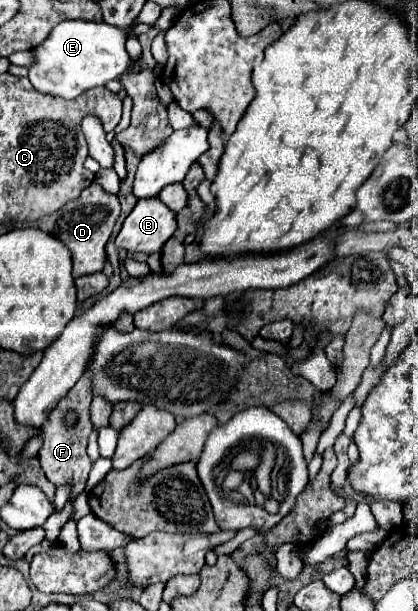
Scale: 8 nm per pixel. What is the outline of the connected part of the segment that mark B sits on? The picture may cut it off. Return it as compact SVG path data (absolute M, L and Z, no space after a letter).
M158 198L138 200L134 210L122 224L116 236L116 246L132 252L152 254L162 250L164 242L174 234L176 218Z

